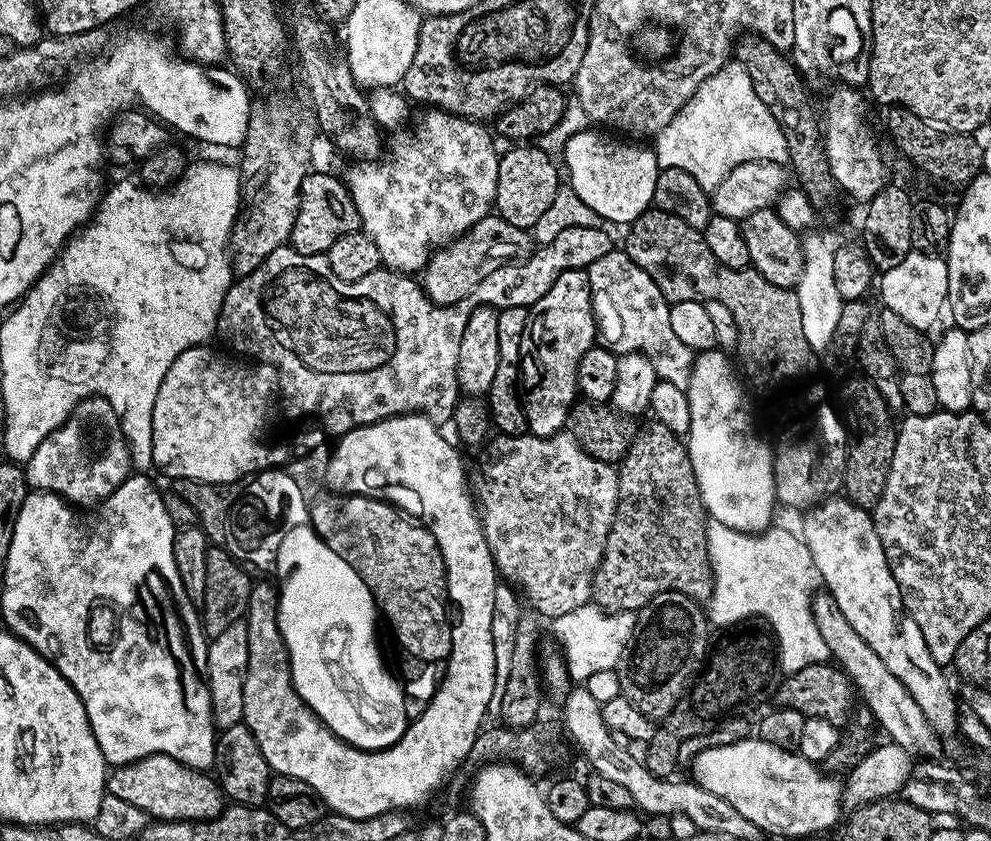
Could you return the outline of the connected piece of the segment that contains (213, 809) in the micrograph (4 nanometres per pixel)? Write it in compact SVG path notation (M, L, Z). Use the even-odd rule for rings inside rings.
M160 752L113 767L106 776L106 792L138 806L138 810L157 820L207 820L226 806L223 790L207 771L191 768Z

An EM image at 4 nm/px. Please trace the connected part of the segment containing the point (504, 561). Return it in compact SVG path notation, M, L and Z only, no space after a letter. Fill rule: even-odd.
M561 430L552 436L534 436L525 434L522 436L497 435L487 445L488 457L484 460L484 469L480 476L480 500L478 496L478 515L480 525L484 528L484 537L490 546L492 561L496 564L496 571L509 585L515 586L526 599L532 603L531 611L541 617L555 618L562 614L570 614L570 610L578 610L578 606L589 603L592 600L592 580L596 577L596 567L602 562L606 550L606 538L612 529L612 523L616 517L618 506L618 480L620 473L615 467L601 460L595 460L566 430Z

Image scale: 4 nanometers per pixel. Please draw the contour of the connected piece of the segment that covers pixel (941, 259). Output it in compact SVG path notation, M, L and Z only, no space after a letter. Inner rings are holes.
M915 250L906 254L906 258L883 273L878 280L883 307L894 310L898 318L906 318L910 326L921 330L932 330L936 319L946 308L948 299L948 261L943 255L931 256ZM881 279L881 280L880 280Z

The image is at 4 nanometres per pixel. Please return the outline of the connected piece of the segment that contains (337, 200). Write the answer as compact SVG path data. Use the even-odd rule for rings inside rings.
M309 171L302 178L300 201L294 218L294 226L288 235L288 244L300 255L323 257L342 238L342 234L361 231L358 206L354 206L347 183L328 172Z

